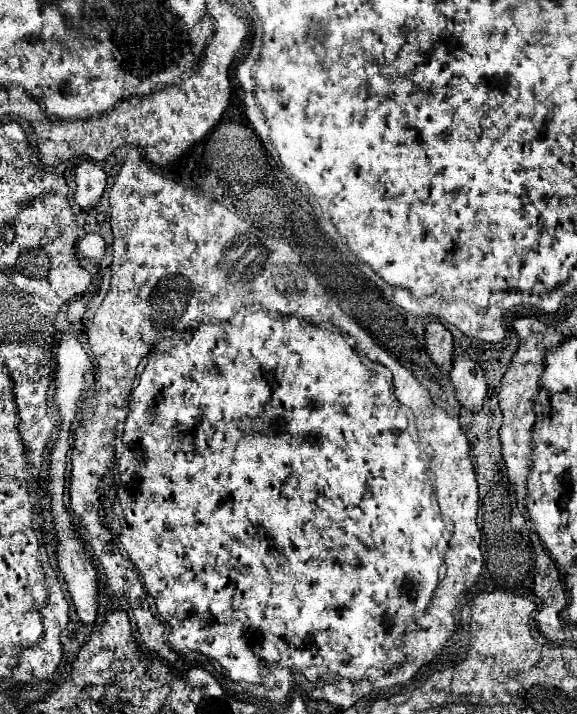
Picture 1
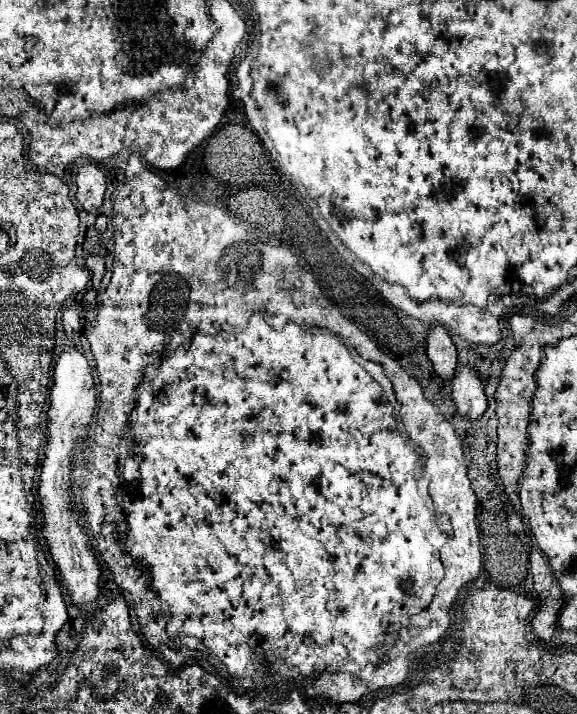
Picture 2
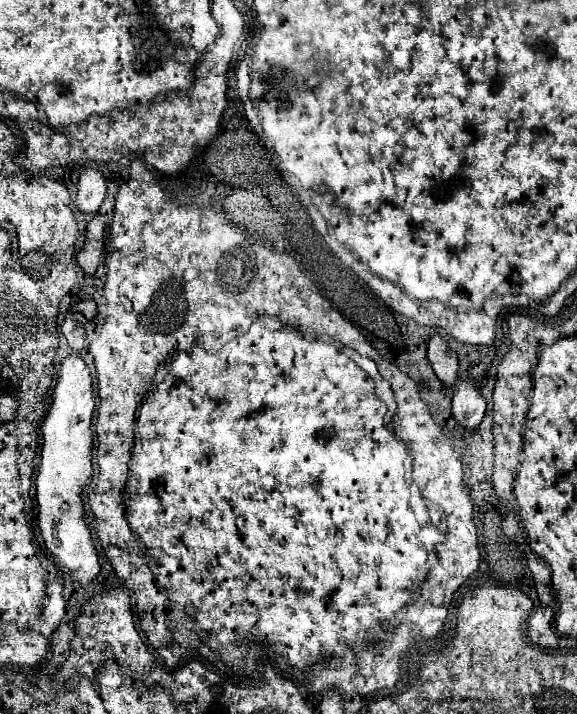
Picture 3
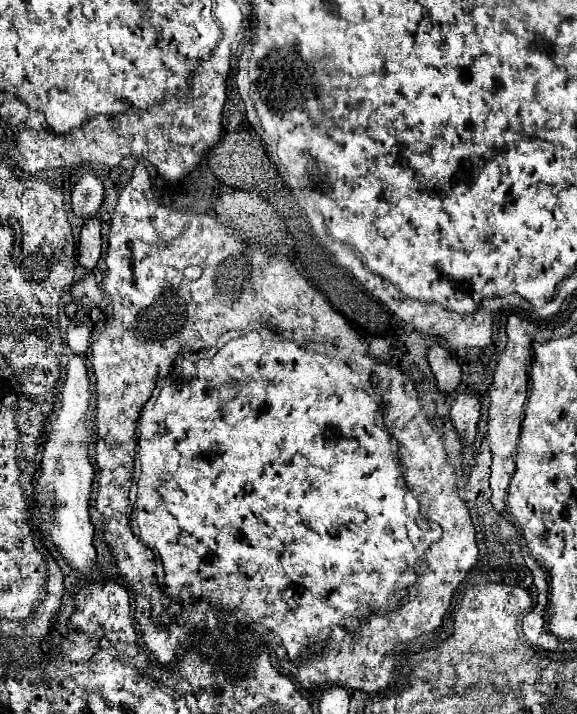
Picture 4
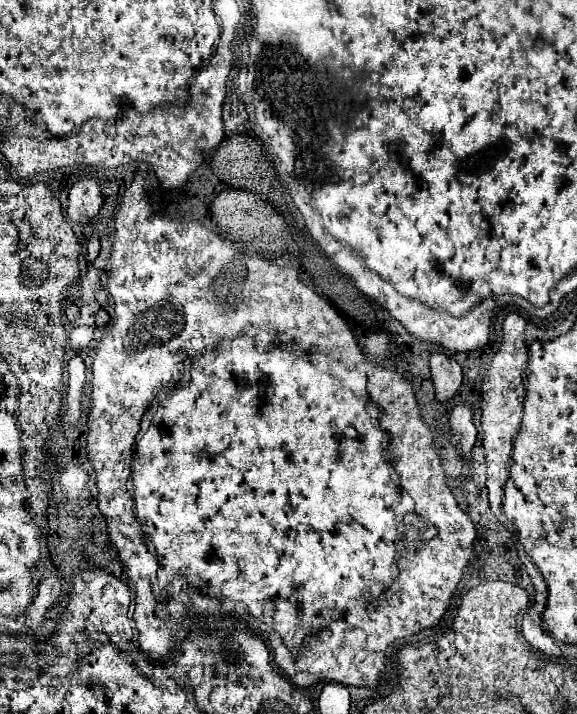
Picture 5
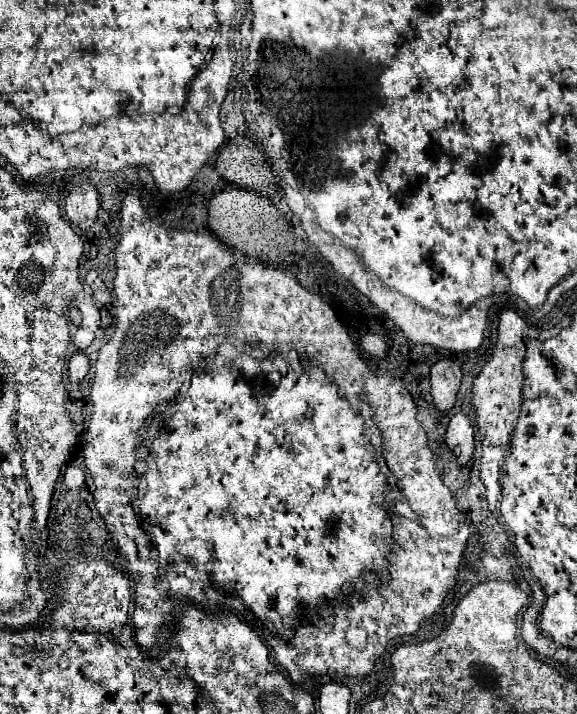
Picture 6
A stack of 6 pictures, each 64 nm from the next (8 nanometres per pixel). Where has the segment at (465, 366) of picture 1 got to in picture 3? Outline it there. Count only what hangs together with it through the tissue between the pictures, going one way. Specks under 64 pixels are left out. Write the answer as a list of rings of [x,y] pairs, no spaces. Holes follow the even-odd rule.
[[[458,380],[454,388],[456,388],[456,392],[454,392],[454,400],[452,400],[452,416],[462,428],[474,432],[478,428],[480,420],[484,418],[486,402],[472,382]]]

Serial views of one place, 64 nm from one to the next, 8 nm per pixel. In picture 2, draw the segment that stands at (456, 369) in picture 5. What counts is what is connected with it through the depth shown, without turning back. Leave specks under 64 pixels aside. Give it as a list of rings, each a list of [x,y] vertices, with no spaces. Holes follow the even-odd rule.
[[[434,326],[428,334],[428,348],[426,354],[434,364],[434,372],[442,380],[452,380],[456,372],[456,348],[450,340],[450,334],[442,326]]]

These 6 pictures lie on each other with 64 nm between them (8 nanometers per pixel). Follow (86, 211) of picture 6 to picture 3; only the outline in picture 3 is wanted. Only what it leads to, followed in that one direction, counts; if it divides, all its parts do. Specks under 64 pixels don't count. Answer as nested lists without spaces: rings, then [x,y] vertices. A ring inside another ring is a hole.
[[[86,168],[78,180],[76,206],[84,214],[96,214],[106,196],[106,182],[98,170]]]

